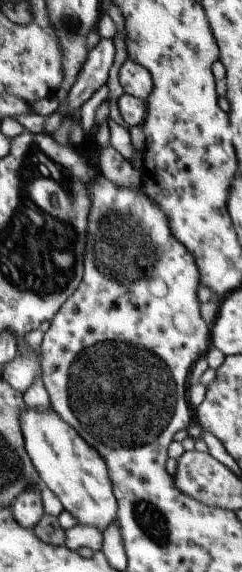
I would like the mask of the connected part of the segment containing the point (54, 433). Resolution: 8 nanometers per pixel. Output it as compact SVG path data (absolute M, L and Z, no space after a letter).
M27 406L20 410L18 423L24 440L24 449L45 485L78 522L103 531L116 518L116 500L101 455L89 446L53 409L37 410Z

